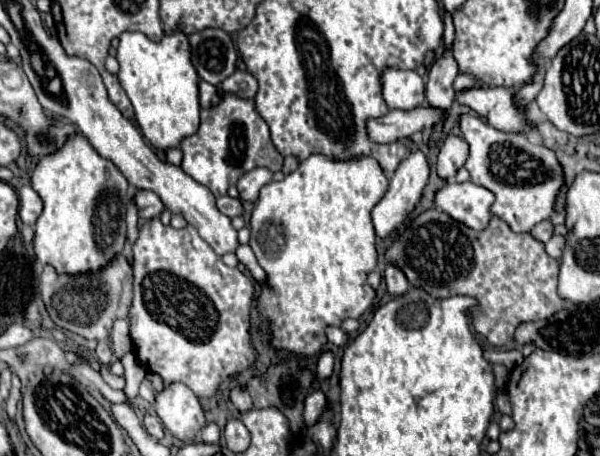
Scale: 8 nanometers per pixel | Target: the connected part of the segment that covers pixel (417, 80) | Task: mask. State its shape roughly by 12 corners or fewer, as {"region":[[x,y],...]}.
{"region":[[414,70],[382,74],[390,110],[412,110],[424,102],[424,82]]}

